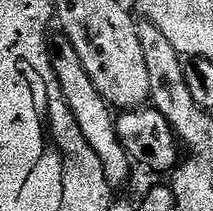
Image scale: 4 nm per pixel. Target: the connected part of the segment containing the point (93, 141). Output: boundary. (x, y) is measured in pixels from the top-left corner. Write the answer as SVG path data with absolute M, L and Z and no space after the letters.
M63 38L57 40L57 44L56 41L54 44L52 69L56 81L60 83L66 106L72 111L74 122L78 122L78 126L84 131L89 146L98 154L109 185L124 184L128 180L130 161L122 142L118 142L116 116L113 109L104 101L102 94L94 90L94 82L90 82L90 74L86 74L86 66L82 66L82 58L78 58L78 50L74 50L69 40Z

